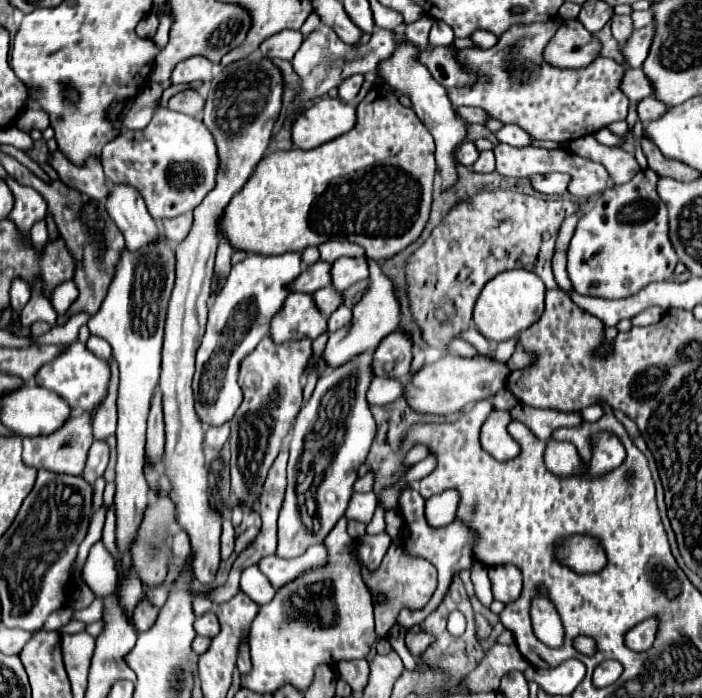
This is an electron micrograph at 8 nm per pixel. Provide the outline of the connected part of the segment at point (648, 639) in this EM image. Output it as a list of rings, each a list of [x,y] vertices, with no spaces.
[[[655,618],[643,620],[639,626],[635,626],[627,632],[625,644],[627,644],[627,648],[631,648],[635,652],[645,652],[651,648],[655,632],[657,632],[657,620]]]

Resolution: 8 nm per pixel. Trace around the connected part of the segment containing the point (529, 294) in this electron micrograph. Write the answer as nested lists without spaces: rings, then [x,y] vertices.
[[[515,268],[511,272],[501,272],[495,280],[489,280],[475,302],[473,324],[477,330],[493,342],[503,342],[509,338],[519,336],[525,328],[529,328],[539,316],[543,314],[543,300],[545,300],[545,286],[533,272],[525,268]]]

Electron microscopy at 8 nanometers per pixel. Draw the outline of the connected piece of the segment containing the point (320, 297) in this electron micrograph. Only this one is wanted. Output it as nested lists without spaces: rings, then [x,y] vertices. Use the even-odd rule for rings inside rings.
[[[327,286],[327,288],[317,290],[317,292],[313,294],[313,300],[315,300],[317,308],[319,308],[325,316],[329,316],[329,314],[341,304],[341,294],[335,292],[331,286]]]

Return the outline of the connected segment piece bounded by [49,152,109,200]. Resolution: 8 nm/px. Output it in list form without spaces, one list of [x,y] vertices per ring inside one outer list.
[[[55,152],[55,156],[49,156],[49,164],[69,188],[75,188],[95,200],[105,200],[109,196],[107,180],[99,160],[91,158],[85,162],[85,166],[75,166],[61,152]]]

